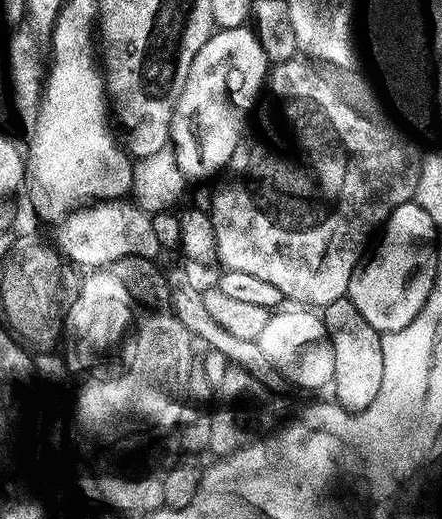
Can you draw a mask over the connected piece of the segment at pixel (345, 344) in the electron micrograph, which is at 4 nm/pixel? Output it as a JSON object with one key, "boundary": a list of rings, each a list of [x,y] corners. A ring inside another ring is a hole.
{"boundary":[[[338,298],[333,304],[322,307],[321,317],[333,348],[333,376],[335,386],[334,401],[346,410],[364,410],[373,404],[377,391],[381,389],[381,376],[384,375],[384,361],[381,356],[381,335],[378,330],[357,312],[350,298]]]}

